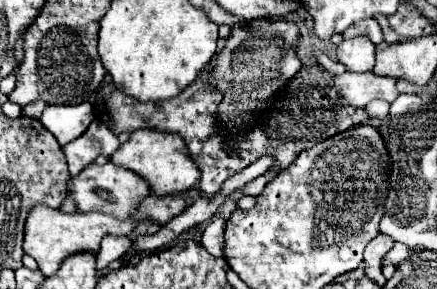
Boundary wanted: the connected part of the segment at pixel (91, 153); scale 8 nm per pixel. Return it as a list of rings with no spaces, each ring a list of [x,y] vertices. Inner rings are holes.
[[[94,120],[80,138],[76,138],[74,142],[62,146],[62,150],[64,150],[64,156],[68,160],[68,170],[74,176],[86,164],[94,162],[100,154],[102,156],[114,154],[118,146],[120,146],[120,142],[110,132],[110,128],[106,124],[102,124],[100,120]]]

